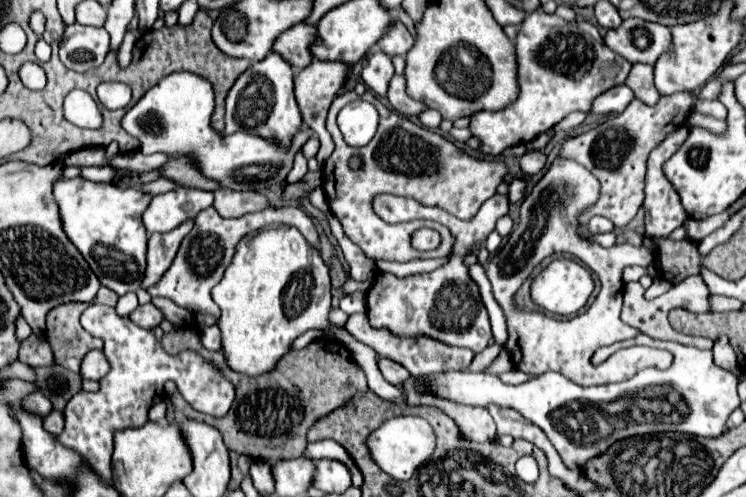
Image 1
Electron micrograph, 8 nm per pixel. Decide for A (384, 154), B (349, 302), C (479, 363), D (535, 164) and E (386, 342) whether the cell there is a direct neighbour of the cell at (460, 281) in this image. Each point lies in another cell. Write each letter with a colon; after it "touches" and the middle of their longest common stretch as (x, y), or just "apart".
A: touches (451, 213)
B: touches (366, 302)
C: touches (483, 349)
D: apart
E: touches (415, 337)

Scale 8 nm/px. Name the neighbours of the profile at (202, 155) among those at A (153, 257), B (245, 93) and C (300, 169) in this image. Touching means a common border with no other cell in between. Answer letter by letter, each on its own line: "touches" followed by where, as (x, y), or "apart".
A: apart
B: touches (264, 139)
C: touches (291, 167)

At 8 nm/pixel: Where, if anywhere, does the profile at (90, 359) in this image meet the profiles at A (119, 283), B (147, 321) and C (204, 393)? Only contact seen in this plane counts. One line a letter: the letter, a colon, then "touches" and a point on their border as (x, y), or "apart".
A: apart
B: apart
C: touches (108, 364)

